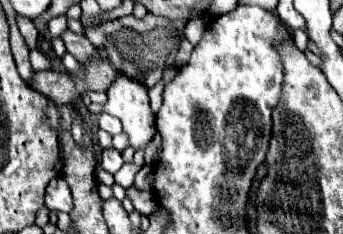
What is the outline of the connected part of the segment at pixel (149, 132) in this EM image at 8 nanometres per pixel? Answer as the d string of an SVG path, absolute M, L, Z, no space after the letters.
M119 75L107 91L109 101L101 109L94 109L94 103L88 106L91 113L111 113L121 119L123 131L129 135L133 149L147 145L155 135L155 115L149 107L149 97L141 81Z

